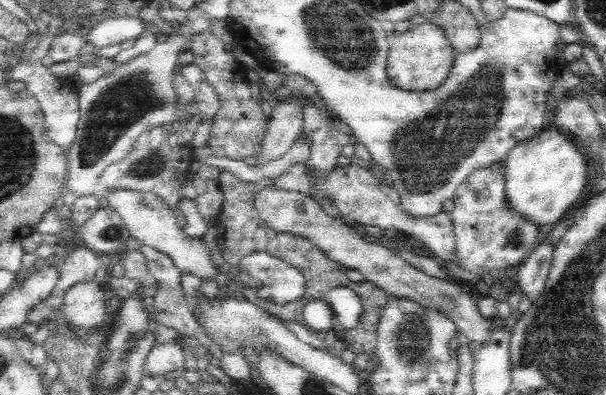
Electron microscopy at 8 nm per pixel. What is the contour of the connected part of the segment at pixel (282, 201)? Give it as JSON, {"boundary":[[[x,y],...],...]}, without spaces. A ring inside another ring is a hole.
{"boundary":[[[261,189],[254,192],[254,207],[259,218],[277,233],[291,233],[303,238],[309,238],[331,260],[338,262],[347,269],[359,270],[365,281],[371,282],[387,295],[396,296],[402,300],[411,300],[430,310],[446,312],[452,322],[458,327],[460,334],[470,342],[487,343],[494,332],[491,320],[484,318],[479,312],[477,302],[472,296],[463,294],[459,286],[451,281],[431,277],[410,265],[399,255],[379,243],[369,243],[355,233],[353,226],[349,226],[340,218],[325,213],[315,198],[299,191],[284,189]]]}

